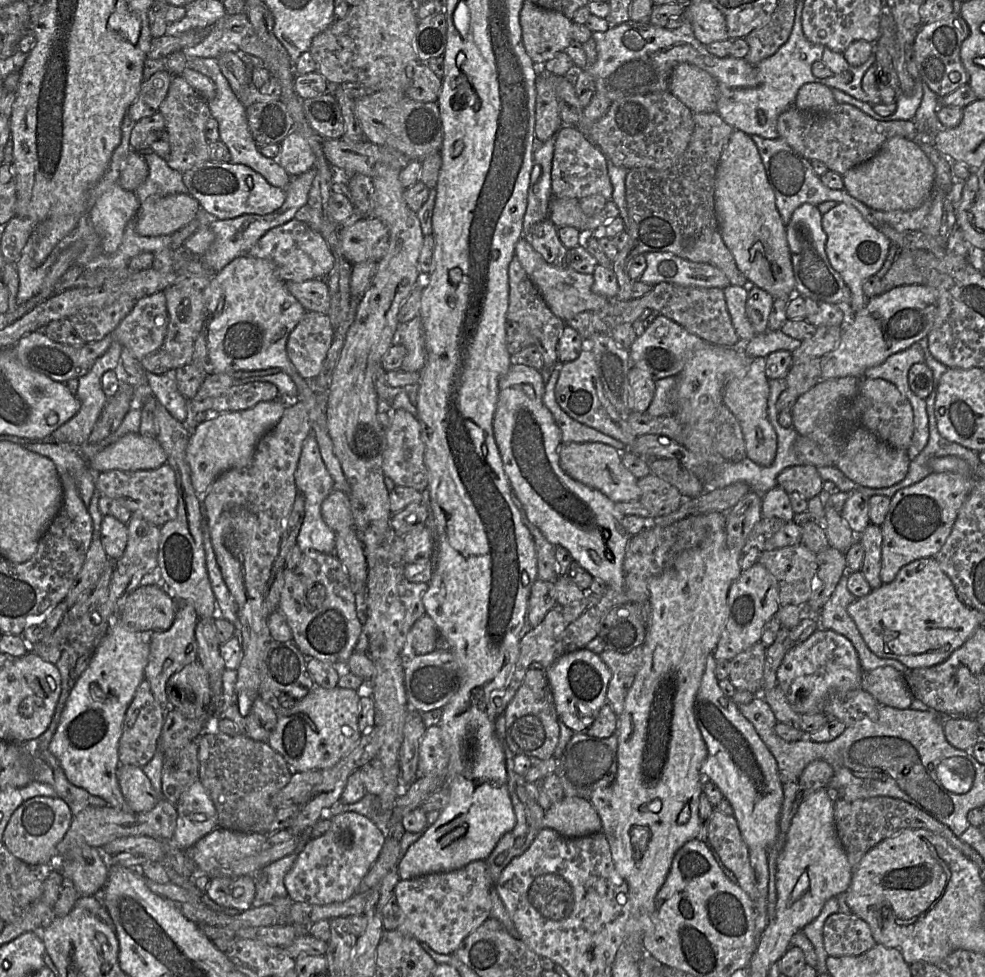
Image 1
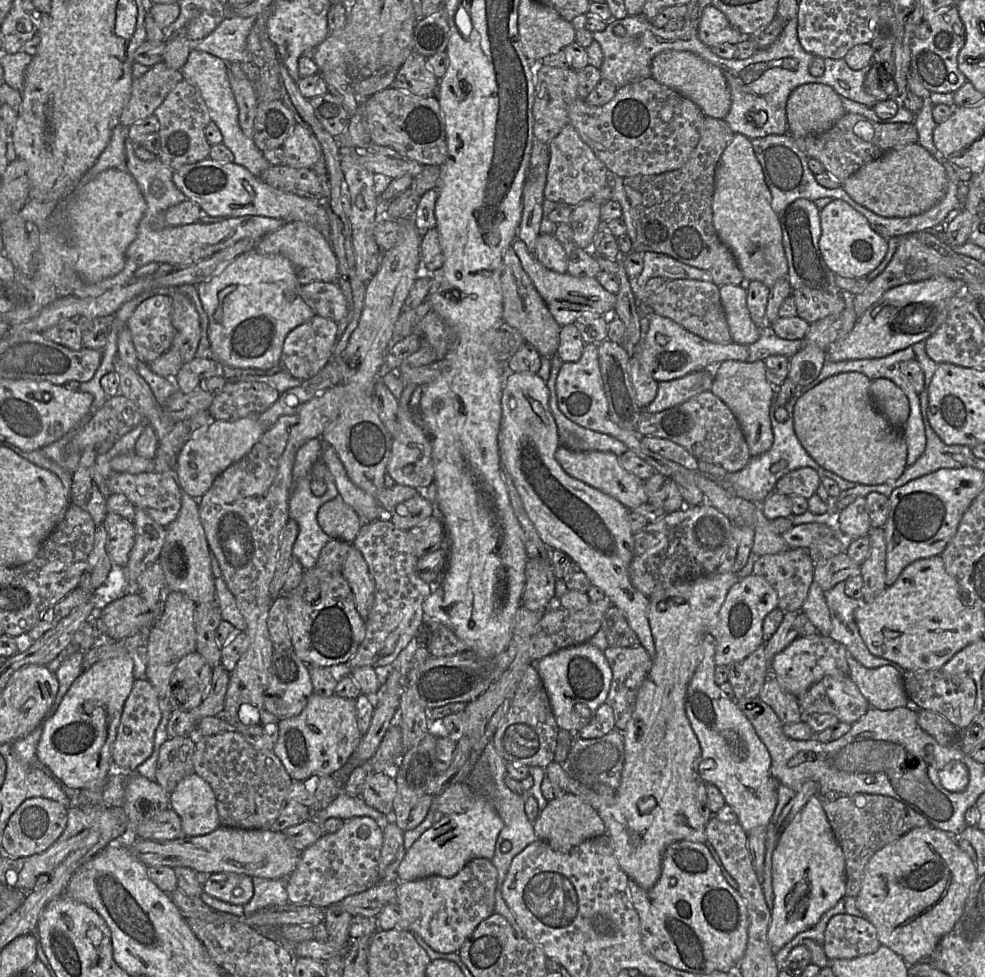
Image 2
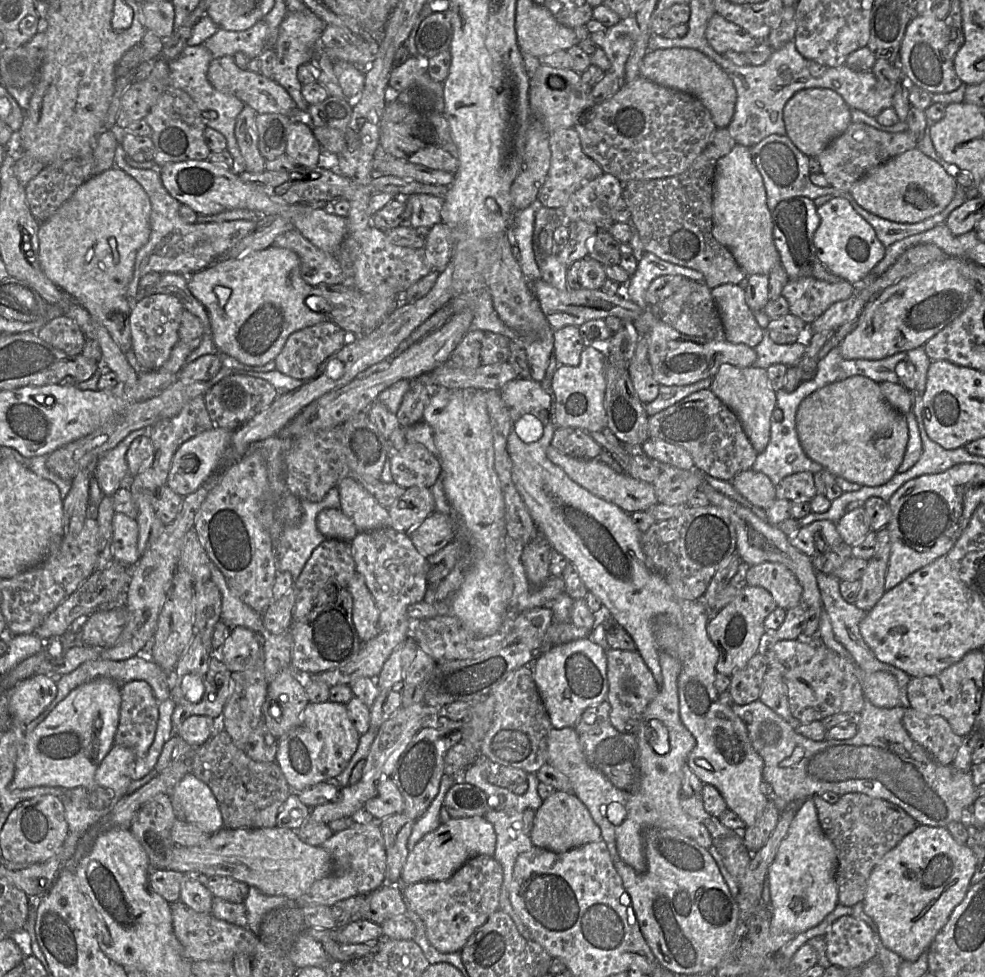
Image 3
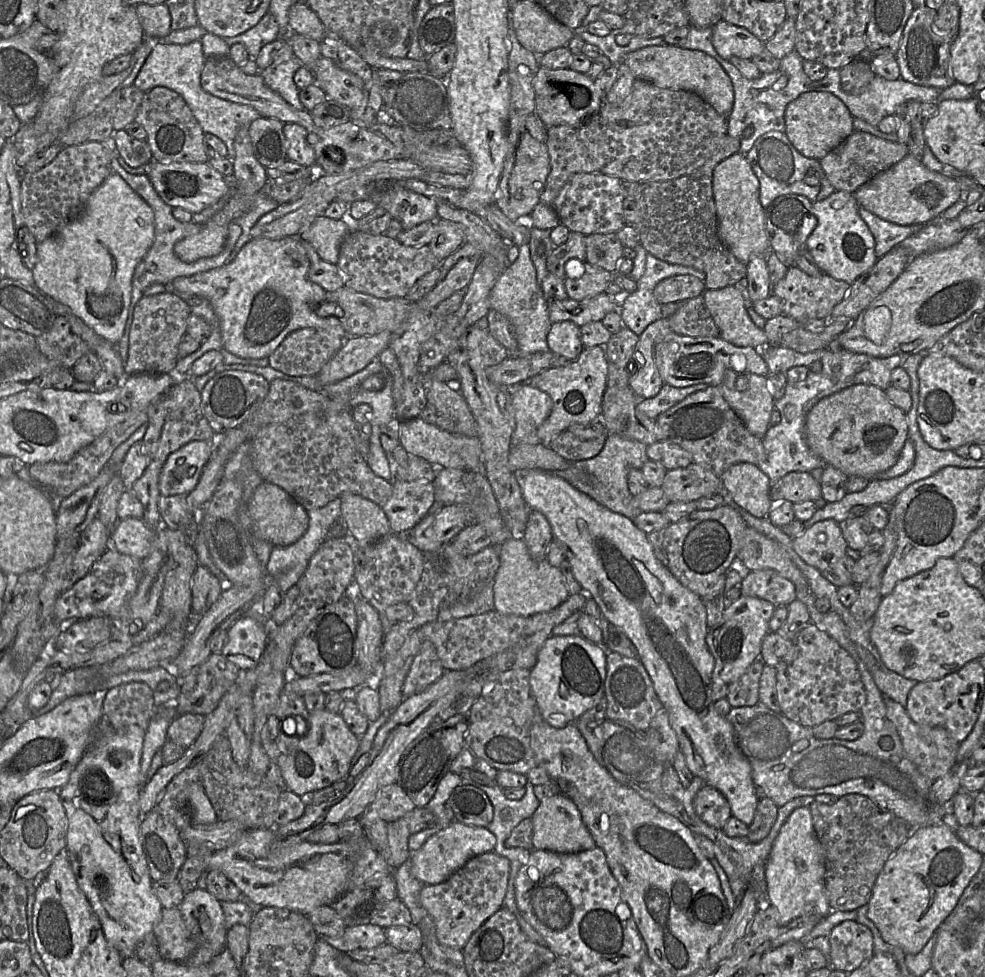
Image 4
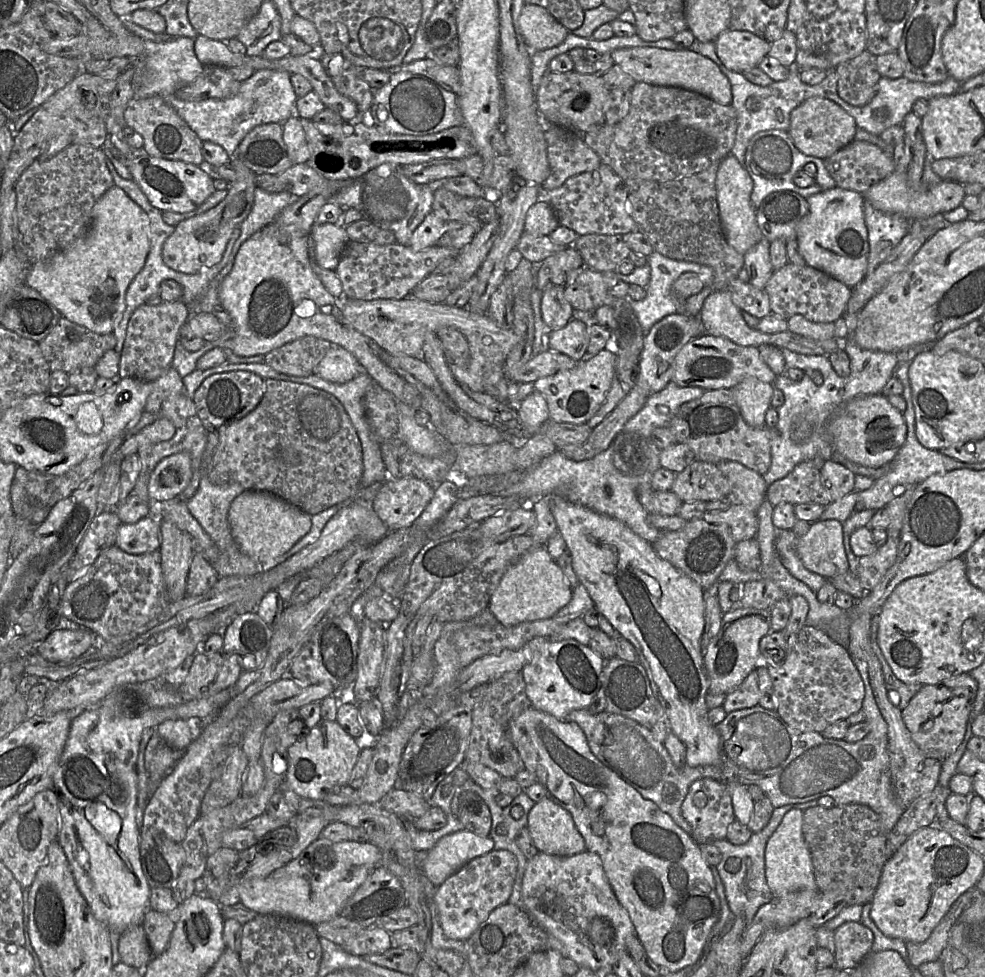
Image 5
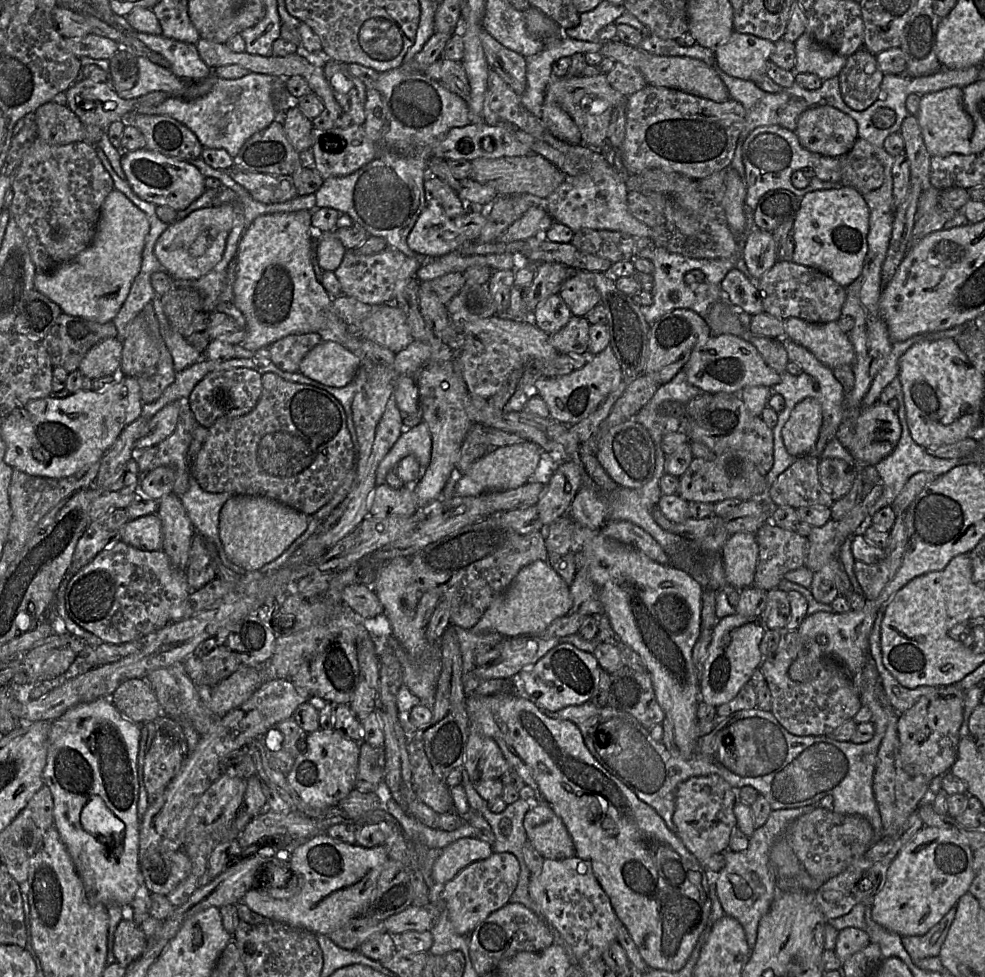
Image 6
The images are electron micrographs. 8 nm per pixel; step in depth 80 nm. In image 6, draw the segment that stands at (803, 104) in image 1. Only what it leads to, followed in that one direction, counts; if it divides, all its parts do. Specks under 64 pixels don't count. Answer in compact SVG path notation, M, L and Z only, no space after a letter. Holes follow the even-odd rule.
M828 105L805 110L794 132L805 149L829 157L845 155L858 138L855 120Z

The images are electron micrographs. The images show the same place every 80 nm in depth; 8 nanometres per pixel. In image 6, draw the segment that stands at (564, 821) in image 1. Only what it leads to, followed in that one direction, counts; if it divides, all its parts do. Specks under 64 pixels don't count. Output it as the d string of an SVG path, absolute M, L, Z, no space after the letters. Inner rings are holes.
M538 804L525 815L527 839L544 859L566 859L576 856L573 840L563 821L548 806Z

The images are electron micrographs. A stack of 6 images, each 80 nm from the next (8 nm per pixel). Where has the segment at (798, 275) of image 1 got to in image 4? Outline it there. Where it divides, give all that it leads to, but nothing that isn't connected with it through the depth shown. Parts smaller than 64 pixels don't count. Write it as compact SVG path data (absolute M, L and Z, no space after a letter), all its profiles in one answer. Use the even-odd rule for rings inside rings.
M784 194L774 199L765 209L765 225L771 250L787 266L794 266L796 256L805 248L808 236L817 224L812 209L813 201L799 194Z

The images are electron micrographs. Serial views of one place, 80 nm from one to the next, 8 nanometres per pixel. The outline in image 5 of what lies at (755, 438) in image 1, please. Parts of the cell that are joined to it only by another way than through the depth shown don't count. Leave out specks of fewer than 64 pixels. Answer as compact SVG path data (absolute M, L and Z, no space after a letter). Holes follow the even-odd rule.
M746 377L730 390L744 421L755 428L765 426L765 414L771 407L773 385L755 377Z

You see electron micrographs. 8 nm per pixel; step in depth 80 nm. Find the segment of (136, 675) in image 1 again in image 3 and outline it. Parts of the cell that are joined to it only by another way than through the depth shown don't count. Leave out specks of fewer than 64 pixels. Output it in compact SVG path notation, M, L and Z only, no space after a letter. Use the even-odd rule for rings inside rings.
M99 677L72 690L31 732L18 748L10 789L36 786L70 790L91 785L104 757L114 745L119 723L121 685Z

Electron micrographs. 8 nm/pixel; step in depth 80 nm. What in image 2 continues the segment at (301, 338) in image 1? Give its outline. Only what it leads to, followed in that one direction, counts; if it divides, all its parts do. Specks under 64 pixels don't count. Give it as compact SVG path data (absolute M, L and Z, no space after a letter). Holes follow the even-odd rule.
M315 315L285 338L280 366L301 381L315 376L332 358L337 323Z

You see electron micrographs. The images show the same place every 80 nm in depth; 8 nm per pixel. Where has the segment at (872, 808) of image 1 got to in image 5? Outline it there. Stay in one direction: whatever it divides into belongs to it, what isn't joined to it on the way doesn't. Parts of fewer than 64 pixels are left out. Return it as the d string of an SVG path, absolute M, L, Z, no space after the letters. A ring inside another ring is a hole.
M847 804L847 805L834 805L833 807L826 808L820 805L808 808L804 811L802 833L805 842L809 848L812 857L815 881L819 891L822 892L844 892L844 894L839 894L839 896L844 896L844 901L848 906L856 904L865 904L871 902L873 895L876 891L882 868L887 861L887 850L886 850L886 839L888 833L882 831L880 819L878 815L868 806L862 804Z

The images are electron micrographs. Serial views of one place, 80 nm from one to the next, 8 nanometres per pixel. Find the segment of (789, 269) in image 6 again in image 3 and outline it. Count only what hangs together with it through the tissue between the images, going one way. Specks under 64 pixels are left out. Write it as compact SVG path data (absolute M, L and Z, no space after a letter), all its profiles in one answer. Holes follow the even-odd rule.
M813 276L801 277L788 280L781 296L789 304L789 314L810 324L831 305L849 298L853 287L853 284L845 280L829 283Z

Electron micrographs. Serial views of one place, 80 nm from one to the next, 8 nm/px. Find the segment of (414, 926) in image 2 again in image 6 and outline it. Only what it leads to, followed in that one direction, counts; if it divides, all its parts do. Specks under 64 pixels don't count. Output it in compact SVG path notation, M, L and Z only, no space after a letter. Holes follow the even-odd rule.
M493 853L488 858L475 861L461 870L441 887L441 899L446 905L453 930L459 935L469 935L492 912L507 903L516 889L520 865L512 853Z

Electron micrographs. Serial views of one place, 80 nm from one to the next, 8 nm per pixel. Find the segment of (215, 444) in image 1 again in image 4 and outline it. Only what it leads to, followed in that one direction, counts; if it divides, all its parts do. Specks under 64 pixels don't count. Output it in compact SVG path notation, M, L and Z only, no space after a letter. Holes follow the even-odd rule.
M196 440L171 453L159 475L160 495L187 495L193 491L212 450L212 441Z

